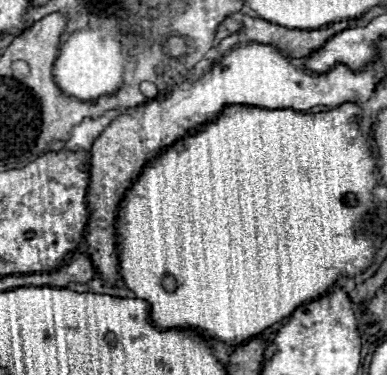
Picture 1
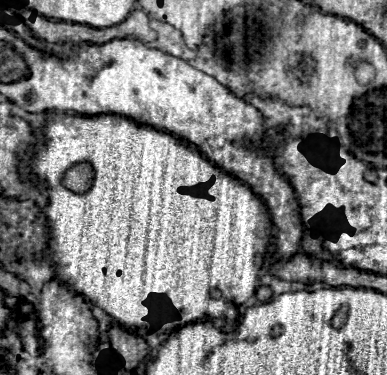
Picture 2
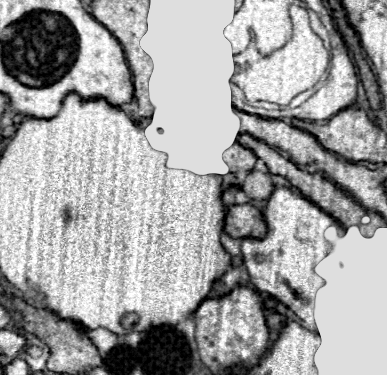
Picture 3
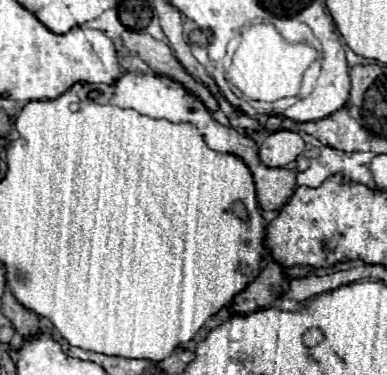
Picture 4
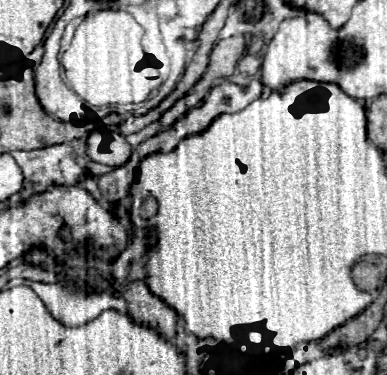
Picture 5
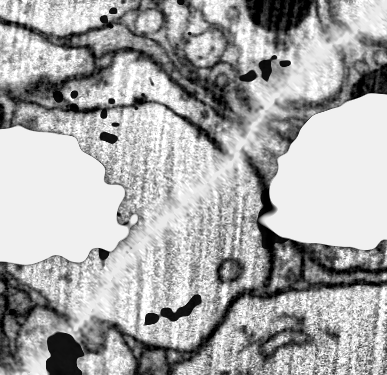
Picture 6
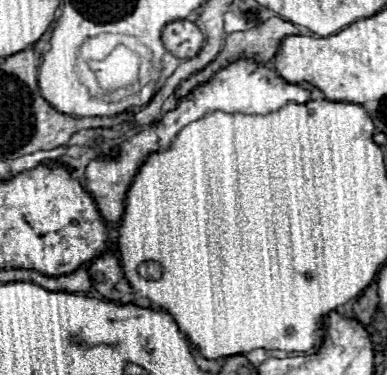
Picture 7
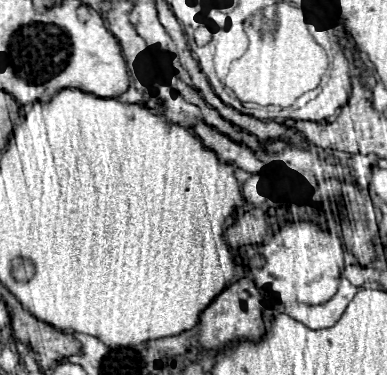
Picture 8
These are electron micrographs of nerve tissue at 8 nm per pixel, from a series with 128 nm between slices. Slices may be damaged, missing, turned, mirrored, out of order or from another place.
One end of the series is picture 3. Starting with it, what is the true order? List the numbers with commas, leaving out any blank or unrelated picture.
3, 8, 5, 4, 7, 6, 1, 2

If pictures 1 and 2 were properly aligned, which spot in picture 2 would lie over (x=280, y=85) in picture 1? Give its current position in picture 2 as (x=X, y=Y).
(x=106, y=85)

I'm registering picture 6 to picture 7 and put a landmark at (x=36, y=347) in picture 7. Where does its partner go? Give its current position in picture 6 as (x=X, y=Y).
(x=354, y=343)

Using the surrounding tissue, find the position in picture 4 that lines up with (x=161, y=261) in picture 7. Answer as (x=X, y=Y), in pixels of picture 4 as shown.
(x=225, y=261)

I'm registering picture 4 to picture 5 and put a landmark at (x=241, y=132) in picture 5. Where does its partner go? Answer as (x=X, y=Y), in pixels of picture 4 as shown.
(x=145, y=132)

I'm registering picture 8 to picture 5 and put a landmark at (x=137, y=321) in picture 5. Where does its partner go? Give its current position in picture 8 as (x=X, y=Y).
(x=249, y=321)

